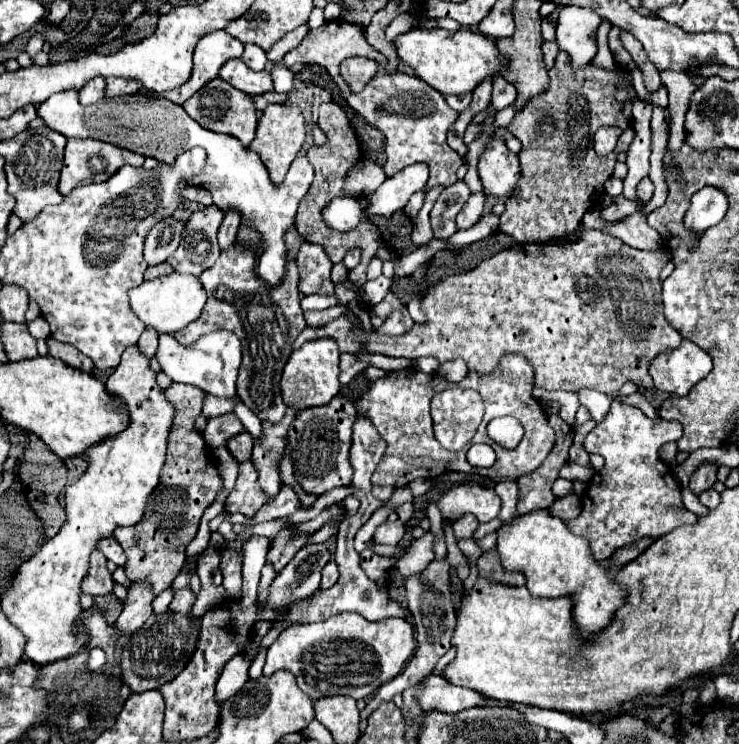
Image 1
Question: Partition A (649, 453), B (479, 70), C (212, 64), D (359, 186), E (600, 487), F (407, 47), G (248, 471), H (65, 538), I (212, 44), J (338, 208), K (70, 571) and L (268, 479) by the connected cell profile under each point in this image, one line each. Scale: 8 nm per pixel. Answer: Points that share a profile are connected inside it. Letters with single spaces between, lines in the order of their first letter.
A E
B F
C I
D
G
H K
J
L

